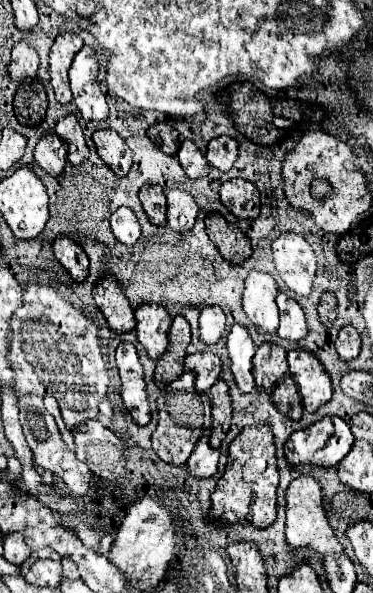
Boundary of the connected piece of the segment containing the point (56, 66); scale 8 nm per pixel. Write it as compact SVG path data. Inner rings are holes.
M66 32L66 34L58 34L52 48L50 48L50 82L52 82L52 90L58 98L58 102L66 104L72 100L72 92L68 86L68 68L76 56L76 52L84 46L82 38L78 34Z

